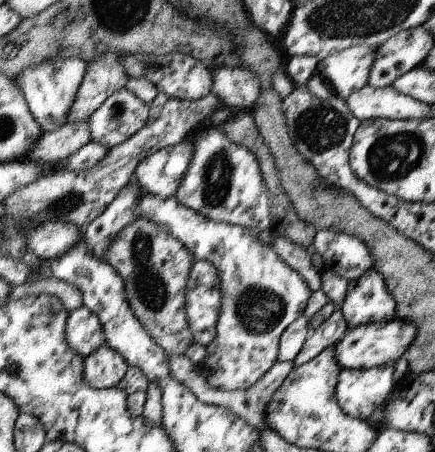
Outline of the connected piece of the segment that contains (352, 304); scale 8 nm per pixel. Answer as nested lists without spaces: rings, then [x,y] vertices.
[[[372,269],[348,283],[342,312],[349,331],[365,324],[394,319],[396,301],[384,284],[384,277]]]

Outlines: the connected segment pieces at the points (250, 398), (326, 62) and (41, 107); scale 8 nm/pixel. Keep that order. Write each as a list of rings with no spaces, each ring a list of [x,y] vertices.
[[[294,361],[277,362],[256,384],[242,391],[216,389],[207,384],[204,399],[210,405],[228,408],[252,428],[264,430],[268,428],[266,422],[268,403],[294,367]]]
[[[353,46],[345,51],[332,53],[319,60],[315,72],[319,74],[335,96],[346,100],[350,94],[368,85],[372,62],[377,48]]]
[[[81,58],[52,59],[50,62],[42,62],[38,66],[24,68],[17,74],[18,87],[24,95],[34,120],[38,122],[43,132],[52,132],[66,124],[68,110],[74,104],[76,92],[86,74],[86,63]]]

